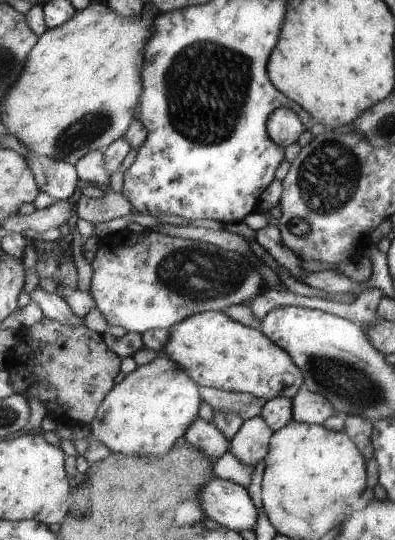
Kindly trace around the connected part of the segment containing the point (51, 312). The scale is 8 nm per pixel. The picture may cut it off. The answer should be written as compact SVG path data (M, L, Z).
M40 284L32 290L29 295L31 299L37 303L43 310L43 316L50 319L57 319L65 324L82 325L85 320L83 317L78 317L70 304L65 300L65 297L55 293L48 293Z

